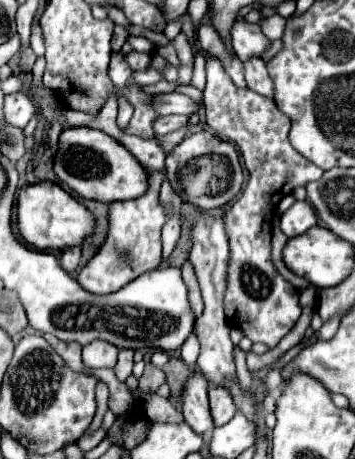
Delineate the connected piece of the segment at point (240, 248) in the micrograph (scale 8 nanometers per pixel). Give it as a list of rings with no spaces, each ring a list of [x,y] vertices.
[[[217,58],[207,60],[203,102],[207,126],[217,136],[229,138],[239,148],[249,172],[247,186],[223,216],[231,244],[225,316],[229,324],[241,328],[249,340],[263,342],[273,348],[299,320],[301,304],[299,290],[271,264],[271,218],[283,196],[291,194],[297,186],[319,180],[323,170],[311,164],[289,144],[289,118],[279,112],[275,102],[251,92],[249,88],[237,88],[223,72]]]

